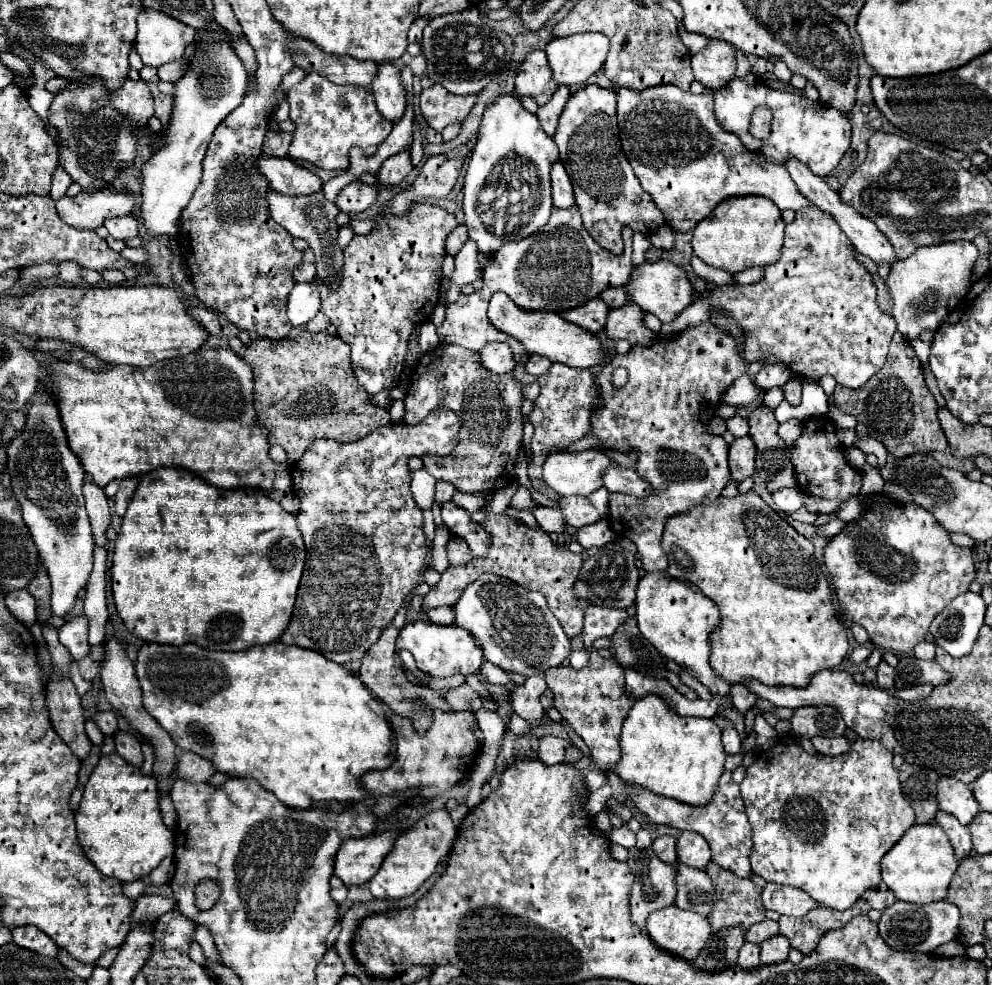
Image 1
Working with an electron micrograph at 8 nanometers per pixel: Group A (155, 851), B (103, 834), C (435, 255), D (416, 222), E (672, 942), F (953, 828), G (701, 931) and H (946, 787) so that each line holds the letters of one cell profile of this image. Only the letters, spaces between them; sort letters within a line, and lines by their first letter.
A B
C D
E G
F
H

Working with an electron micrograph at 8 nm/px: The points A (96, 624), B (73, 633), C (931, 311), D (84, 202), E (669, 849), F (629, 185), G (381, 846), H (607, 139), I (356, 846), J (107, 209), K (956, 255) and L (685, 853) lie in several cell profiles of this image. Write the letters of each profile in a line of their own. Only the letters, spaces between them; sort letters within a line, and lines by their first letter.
A
B
C K
D J
E
F H
G I
L

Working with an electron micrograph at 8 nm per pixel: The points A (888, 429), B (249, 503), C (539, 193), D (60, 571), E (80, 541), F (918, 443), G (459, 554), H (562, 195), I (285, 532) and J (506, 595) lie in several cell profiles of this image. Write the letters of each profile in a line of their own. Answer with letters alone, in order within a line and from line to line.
A F
B I
C
D E
G
H
J

